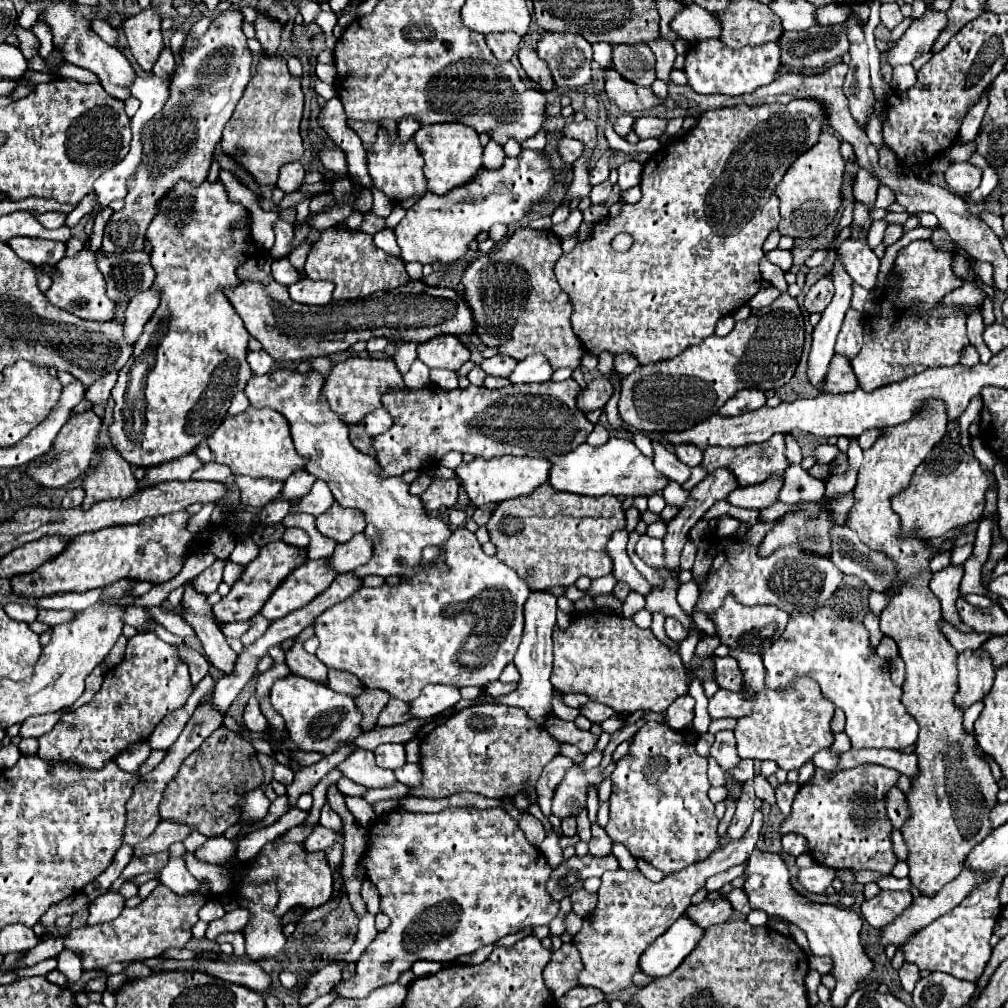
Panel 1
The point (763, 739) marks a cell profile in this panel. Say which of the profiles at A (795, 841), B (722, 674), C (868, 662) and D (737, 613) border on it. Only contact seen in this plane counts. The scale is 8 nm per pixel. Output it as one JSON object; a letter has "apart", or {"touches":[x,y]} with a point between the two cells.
{"A":"apart","B":{"touches":[739,669]},"C":{"touches":[794,679]},"D":{"touches":[746,651]}}

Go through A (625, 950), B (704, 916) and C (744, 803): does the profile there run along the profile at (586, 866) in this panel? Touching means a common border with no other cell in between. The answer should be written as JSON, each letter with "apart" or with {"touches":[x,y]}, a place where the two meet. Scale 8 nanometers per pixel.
{"A":{"touches":[608,870]},"B":"apart","C":"apart"}

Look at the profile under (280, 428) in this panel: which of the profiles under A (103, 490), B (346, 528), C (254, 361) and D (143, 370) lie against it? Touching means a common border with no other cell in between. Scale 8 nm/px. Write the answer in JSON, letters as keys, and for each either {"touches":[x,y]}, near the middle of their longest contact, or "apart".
{"A":"apart","B":"apart","C":"apart","D":{"touches":[217,428]}}

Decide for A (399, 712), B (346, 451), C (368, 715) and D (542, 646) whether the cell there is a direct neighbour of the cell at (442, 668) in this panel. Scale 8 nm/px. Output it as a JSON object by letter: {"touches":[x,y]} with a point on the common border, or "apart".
{"A":{"touches":[400,699]},"B":{"touches":[423,549]},"C":{"touches":[380,690]},"D":{"touches":[523,626]}}

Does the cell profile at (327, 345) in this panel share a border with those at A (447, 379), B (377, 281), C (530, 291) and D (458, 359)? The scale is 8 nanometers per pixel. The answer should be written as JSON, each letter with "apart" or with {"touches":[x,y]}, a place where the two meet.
{"A":"apart","B":{"touches":[365,296]},"C":{"touches":[469,309]},"D":{"touches":[435,336]}}

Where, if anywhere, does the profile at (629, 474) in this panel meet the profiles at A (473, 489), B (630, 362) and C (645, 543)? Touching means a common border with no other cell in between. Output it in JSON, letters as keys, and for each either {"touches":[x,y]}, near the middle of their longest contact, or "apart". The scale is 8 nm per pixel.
{"A":{"touches":[548,470]},"B":"apart","C":"apart"}

